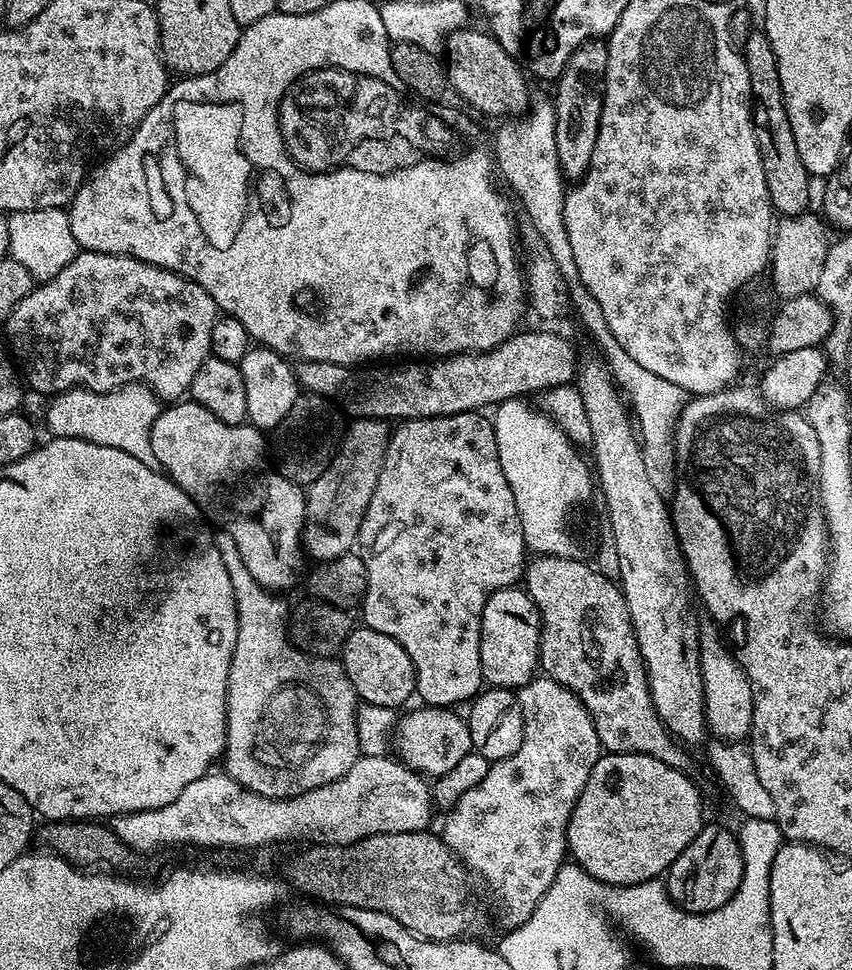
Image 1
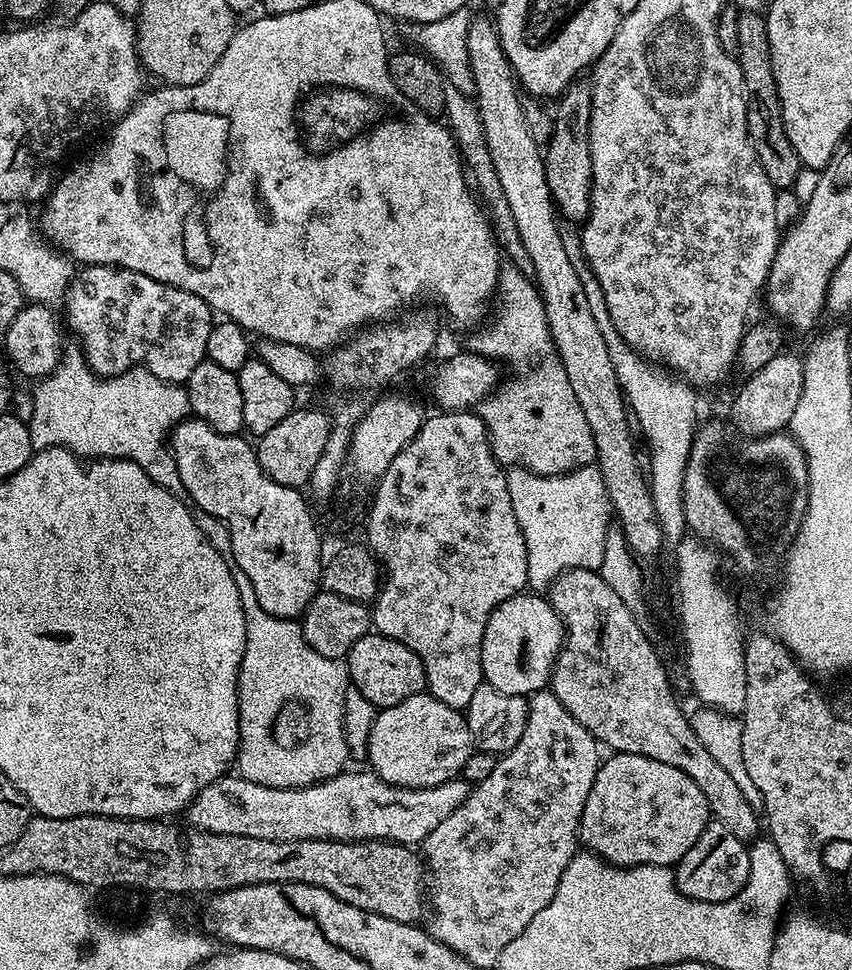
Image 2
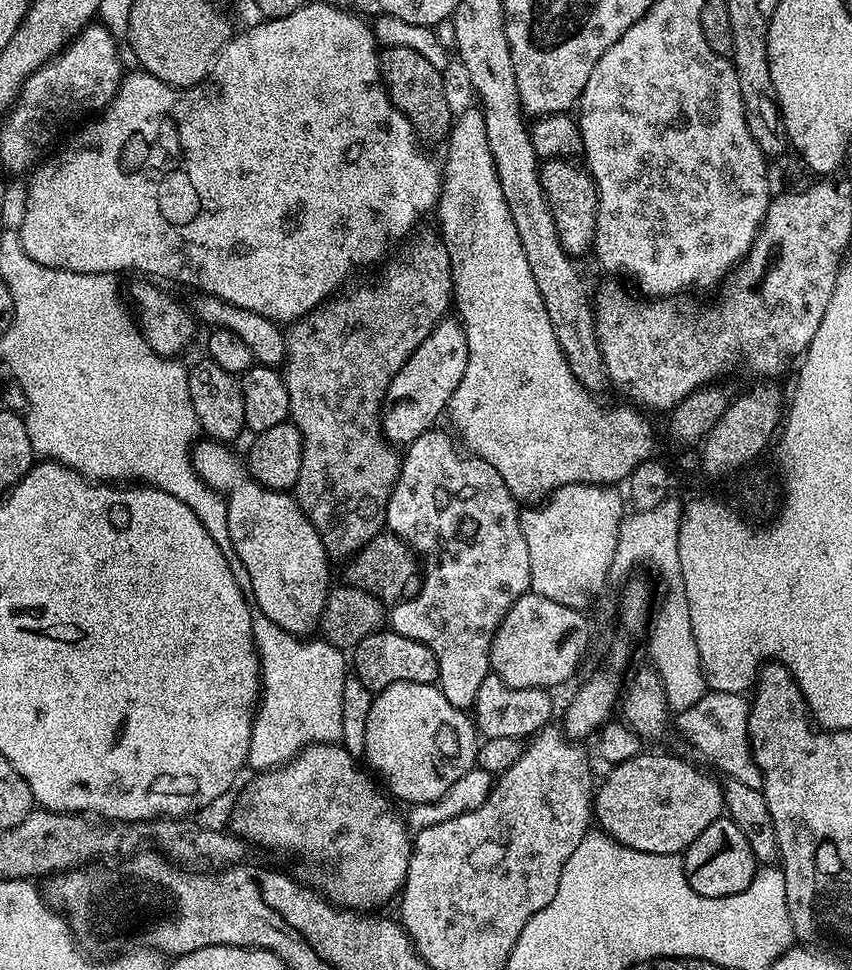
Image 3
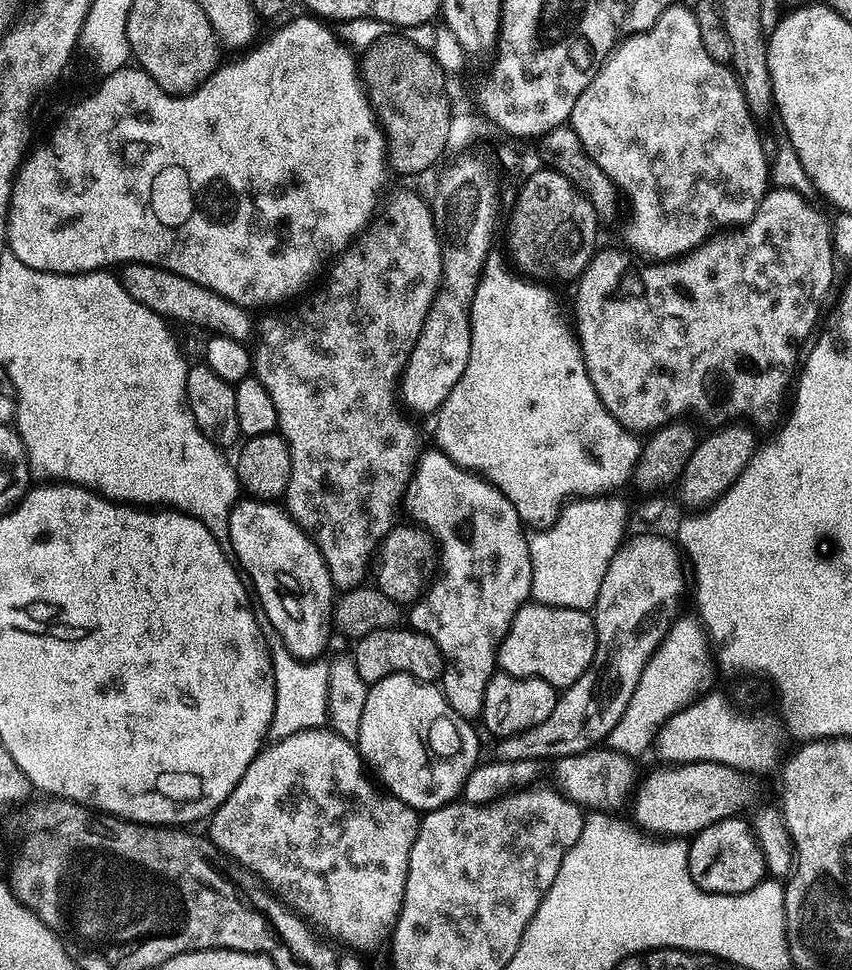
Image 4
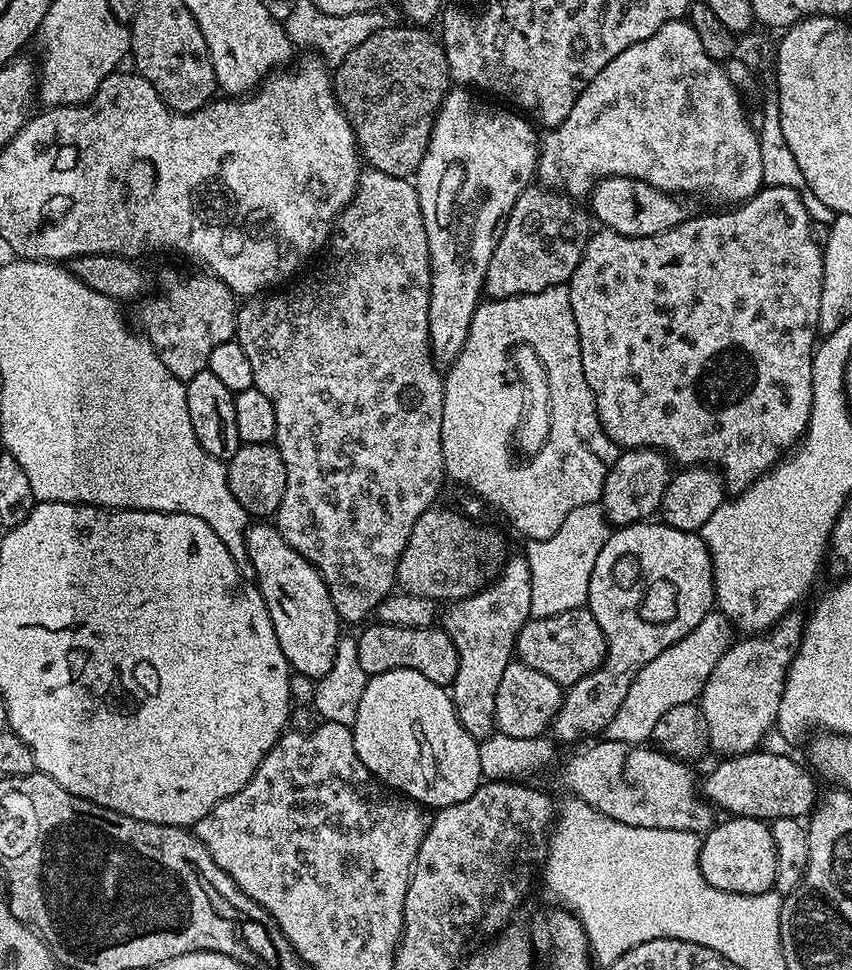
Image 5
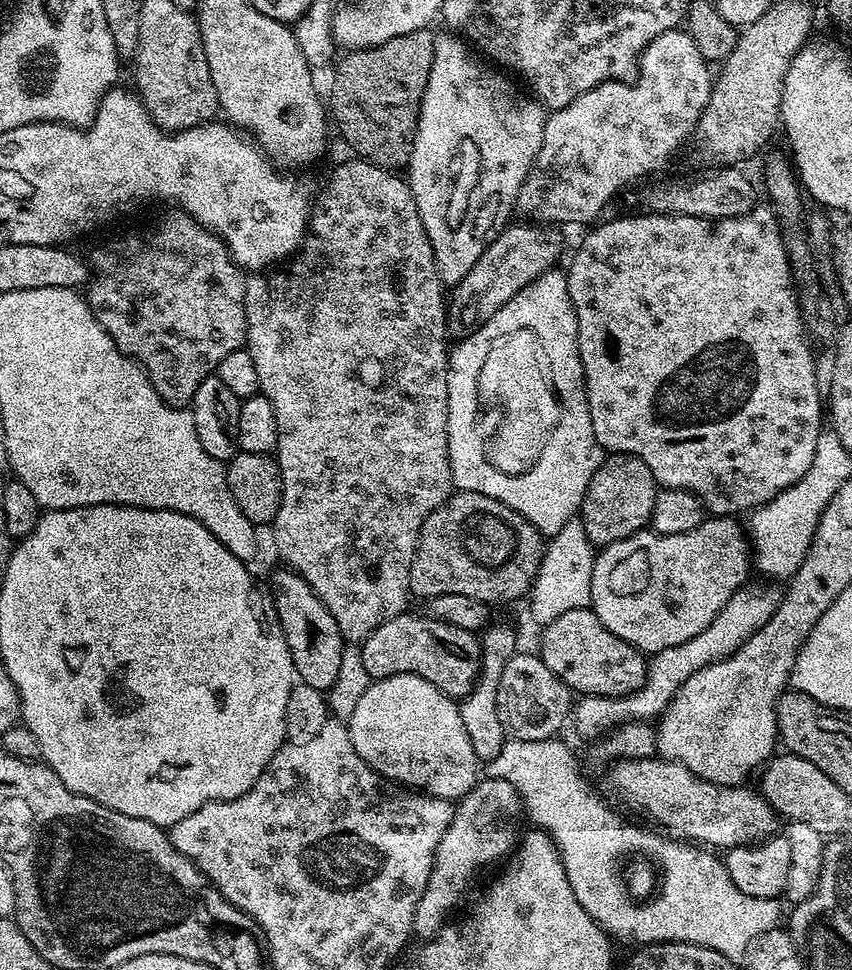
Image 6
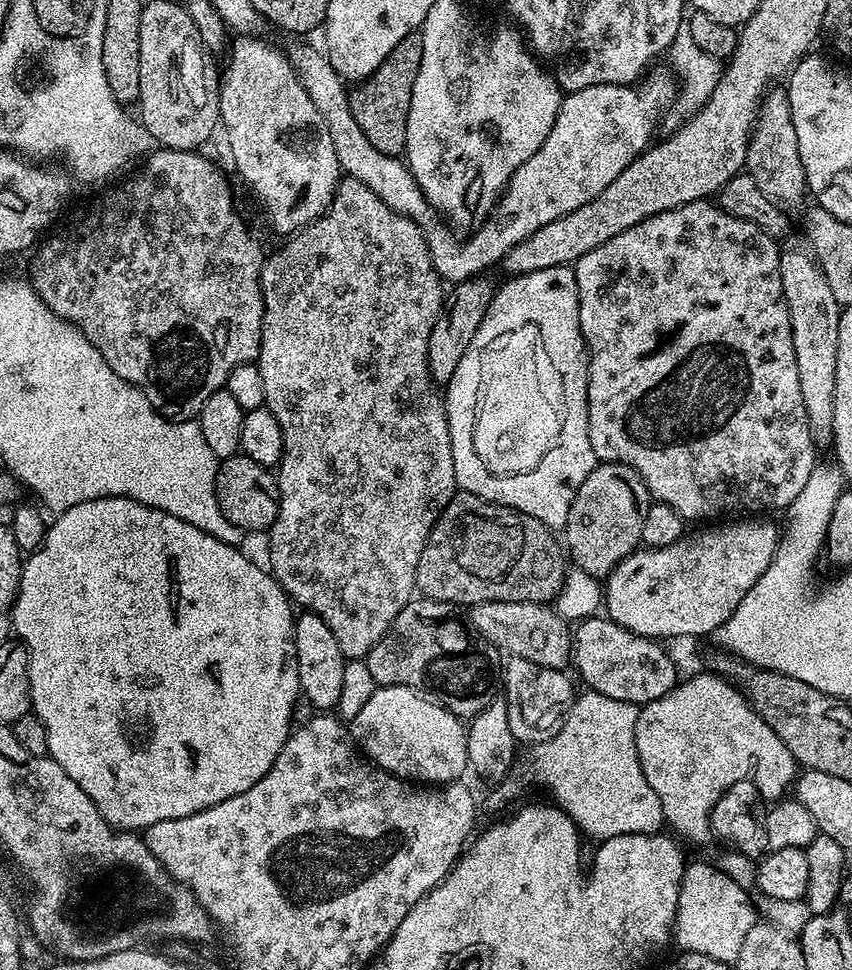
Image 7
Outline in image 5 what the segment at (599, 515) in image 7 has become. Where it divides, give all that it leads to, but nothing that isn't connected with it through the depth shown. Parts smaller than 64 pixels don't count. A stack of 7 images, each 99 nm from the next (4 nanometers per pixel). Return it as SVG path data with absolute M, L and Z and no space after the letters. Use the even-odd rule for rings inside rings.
M630 448L617 455L614 466L606 474L604 492L599 499L609 525L639 524L659 513L662 494L666 494L670 479L668 464L669 457L655 448Z

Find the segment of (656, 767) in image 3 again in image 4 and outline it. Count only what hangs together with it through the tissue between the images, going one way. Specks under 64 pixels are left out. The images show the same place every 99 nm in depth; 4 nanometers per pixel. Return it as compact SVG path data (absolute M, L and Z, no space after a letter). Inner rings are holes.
M694 761L692 764L658 768L645 780L643 777L635 789L634 820L641 829L664 838L686 838L719 820L739 817L744 804L750 803L756 792L749 773L714 761Z

